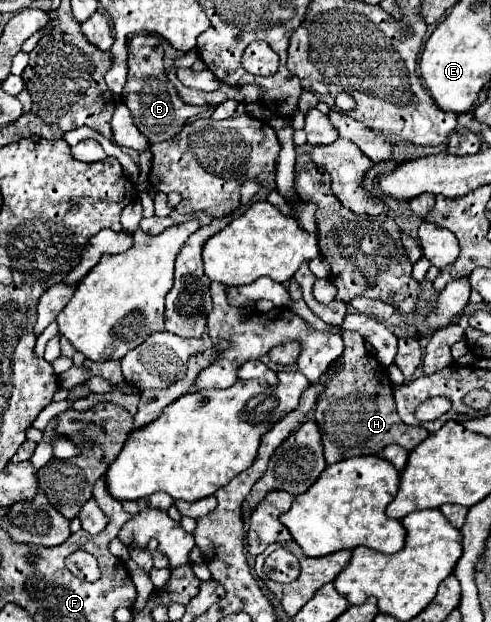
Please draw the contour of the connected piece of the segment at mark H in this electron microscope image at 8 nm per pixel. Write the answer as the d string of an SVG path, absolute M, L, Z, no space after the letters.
M341 329L341 337L345 343L345 351L339 357L341 363L329 373L329 381L315 403L315 421L323 435L327 463L331 465L355 455L375 455L379 449L391 443L411 451L425 439L425 435L429 435L427 429L423 431L421 427L401 423L395 411L393 385L387 369L377 363L375 355L369 355L361 335Z

